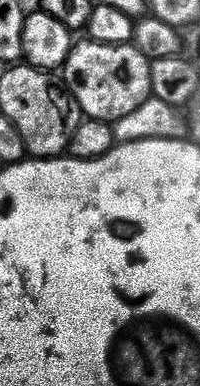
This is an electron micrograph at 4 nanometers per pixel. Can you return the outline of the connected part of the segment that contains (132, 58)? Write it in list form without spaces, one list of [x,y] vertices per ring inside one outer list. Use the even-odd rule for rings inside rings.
[[[93,41],[85,42],[75,42],[73,49],[70,51],[70,56],[64,68],[64,86],[77,101],[78,108],[82,110],[85,118],[99,119],[112,125],[117,119],[128,117],[128,113],[132,113],[138,106],[144,105],[144,101],[151,99],[151,62],[144,57],[144,53],[140,53],[132,45],[121,47],[120,45],[104,45]]]

